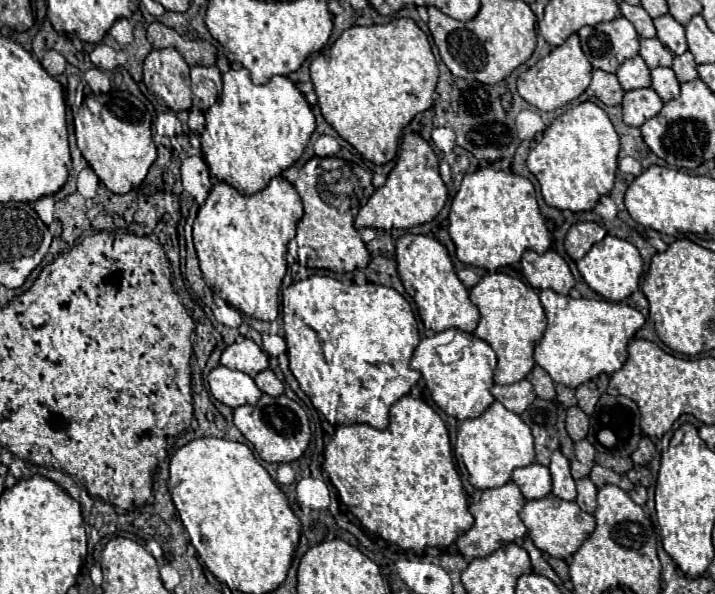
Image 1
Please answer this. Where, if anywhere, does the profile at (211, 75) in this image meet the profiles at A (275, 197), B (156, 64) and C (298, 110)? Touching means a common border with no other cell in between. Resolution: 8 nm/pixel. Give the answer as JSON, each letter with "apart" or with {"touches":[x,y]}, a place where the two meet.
{"A":"apart","B":{"touches":[190,86]},"C":{"touches":[219,93]}}

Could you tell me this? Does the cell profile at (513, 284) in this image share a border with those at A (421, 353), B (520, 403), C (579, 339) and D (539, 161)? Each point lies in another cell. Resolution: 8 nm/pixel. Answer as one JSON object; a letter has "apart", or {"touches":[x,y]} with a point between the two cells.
{"A":{"touches":[493,352]},"B":{"touches":[511,383]},"C":{"touches":[543,331]},"D":"apart"}

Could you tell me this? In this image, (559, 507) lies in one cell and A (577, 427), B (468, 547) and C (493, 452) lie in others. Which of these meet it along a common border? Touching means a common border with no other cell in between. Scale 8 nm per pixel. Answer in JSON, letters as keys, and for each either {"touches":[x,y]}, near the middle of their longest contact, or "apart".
{"A":"apart","B":{"touches":[521,519]},"C":"apart"}

